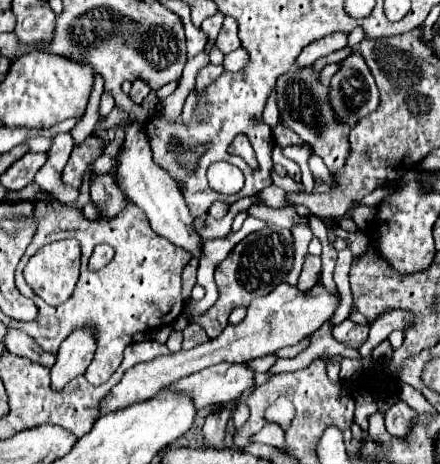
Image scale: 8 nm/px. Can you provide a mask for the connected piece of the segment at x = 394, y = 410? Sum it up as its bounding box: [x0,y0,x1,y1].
[384,405,414,437]

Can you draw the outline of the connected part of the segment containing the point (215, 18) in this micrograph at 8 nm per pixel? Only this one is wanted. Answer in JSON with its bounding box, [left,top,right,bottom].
[202,11,224,55]

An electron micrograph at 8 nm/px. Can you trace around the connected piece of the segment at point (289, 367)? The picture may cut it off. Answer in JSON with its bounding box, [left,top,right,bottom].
[270,321,381,373]

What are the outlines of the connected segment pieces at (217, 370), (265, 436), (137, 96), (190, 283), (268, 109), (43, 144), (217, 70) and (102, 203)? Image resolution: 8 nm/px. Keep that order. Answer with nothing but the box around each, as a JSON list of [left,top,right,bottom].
[[170,361,256,409],[251,423,285,448],[130,79,152,103],[182,259,198,301],[262,89,280,127],[25,136,51,152],[196,65,223,94],[90,173,128,217]]

